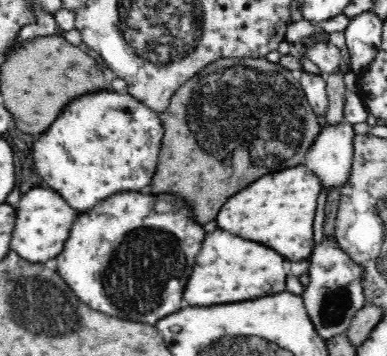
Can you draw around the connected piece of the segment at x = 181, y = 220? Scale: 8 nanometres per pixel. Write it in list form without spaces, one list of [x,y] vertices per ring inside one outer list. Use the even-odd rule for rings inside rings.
[[[119,193],[115,197],[109,197],[107,201],[101,201],[99,205],[95,205],[95,209],[79,215],[63,253],[57,257],[57,271],[79,297],[79,301],[89,305],[91,309],[125,321],[155,325],[159,319],[183,307],[183,291],[187,277],[191,277],[191,269],[195,265],[203,237],[205,231],[199,223],[193,221],[189,209],[183,209],[179,197]]]

